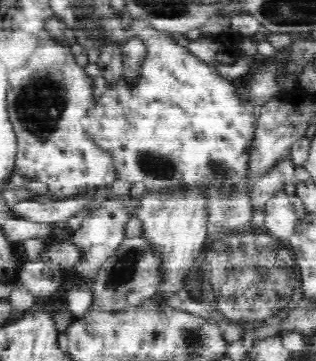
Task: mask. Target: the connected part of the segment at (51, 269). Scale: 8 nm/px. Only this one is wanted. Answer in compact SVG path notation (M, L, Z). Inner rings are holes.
M27 259L24 260L21 265L18 282L16 282L16 284L23 284L28 289L28 292L31 292L35 297L50 296L56 288L62 286L63 276L63 267L61 266L53 264L52 262Z

